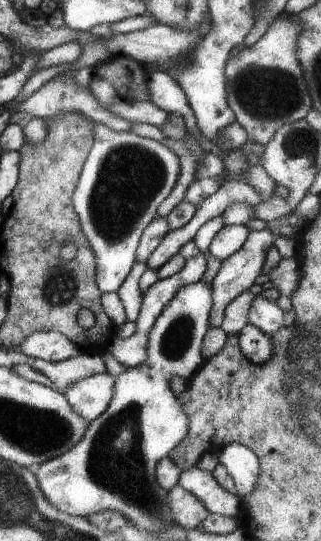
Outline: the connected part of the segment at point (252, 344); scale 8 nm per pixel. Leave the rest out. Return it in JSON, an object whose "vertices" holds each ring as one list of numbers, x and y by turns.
{"vertices":[[245,323,237,336,239,350,241,354,253,364,263,364,271,356,270,336,263,334,256,326]]}

